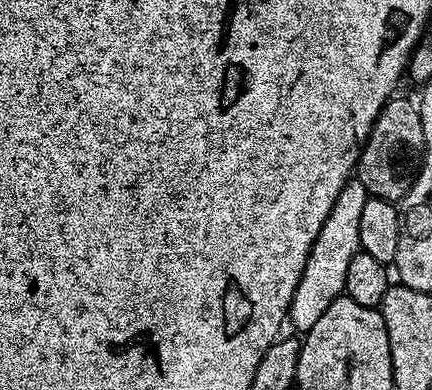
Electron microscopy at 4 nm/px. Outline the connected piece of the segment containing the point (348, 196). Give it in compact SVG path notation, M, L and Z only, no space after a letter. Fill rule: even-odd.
M352 178L337 196L333 210L329 210L329 218L325 218L325 226L321 226L321 234L317 236L317 242L313 244L309 262L305 264L301 282L293 294L289 324L290 327L292 324L299 334L313 330L314 324L321 319L321 314L325 314L325 310L333 306L338 296L344 295L343 287L345 274L349 271L349 262L353 262L353 258L361 250L359 247L361 213L365 211L365 202L368 198L367 188L361 186L358 178Z

